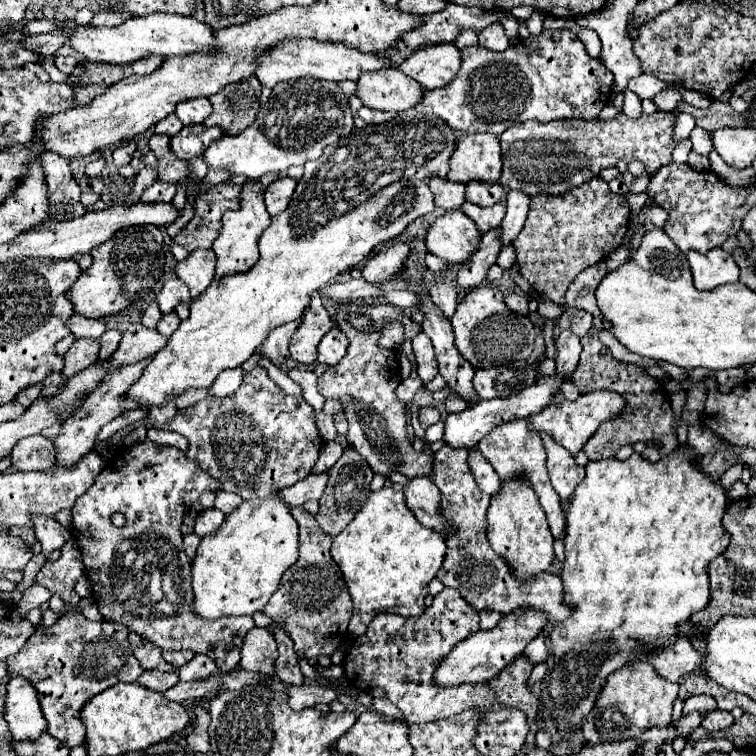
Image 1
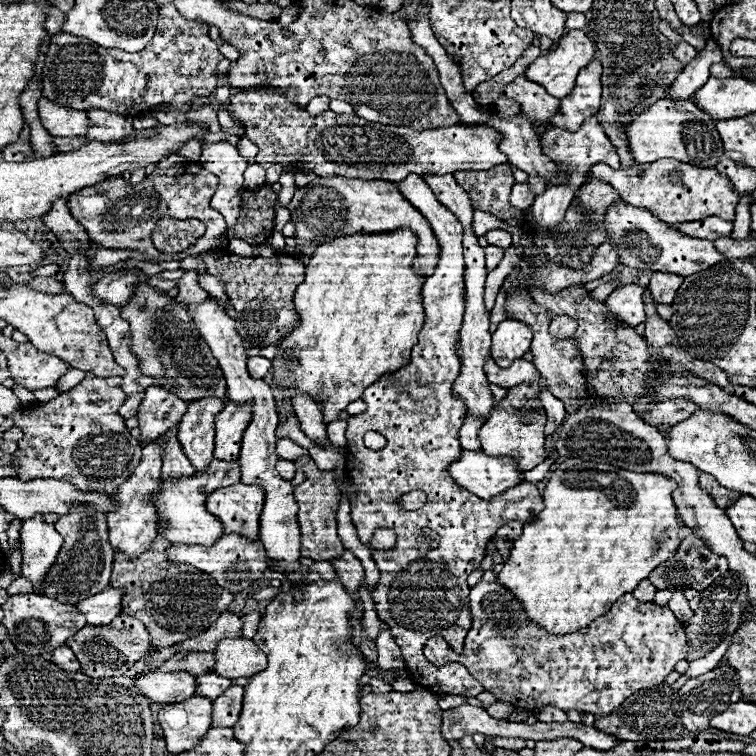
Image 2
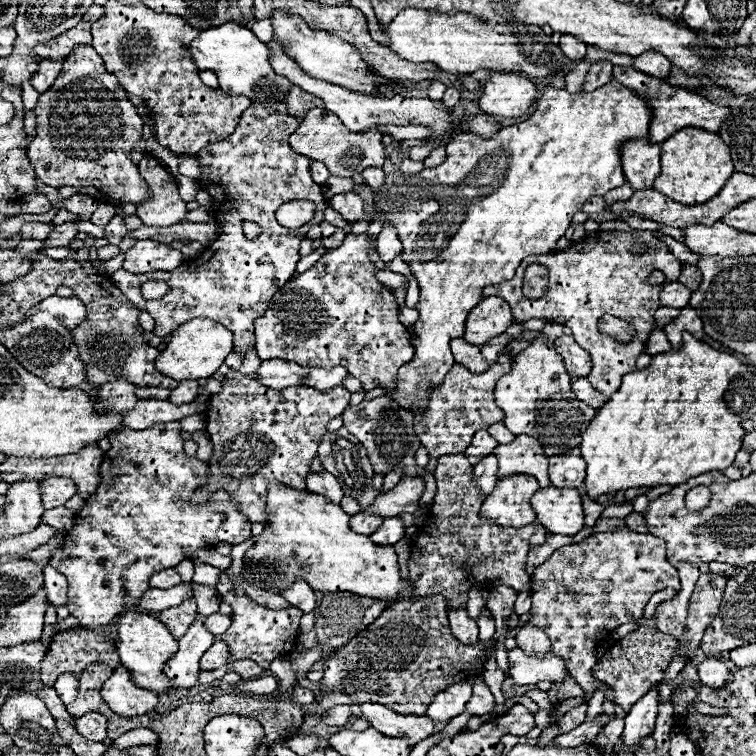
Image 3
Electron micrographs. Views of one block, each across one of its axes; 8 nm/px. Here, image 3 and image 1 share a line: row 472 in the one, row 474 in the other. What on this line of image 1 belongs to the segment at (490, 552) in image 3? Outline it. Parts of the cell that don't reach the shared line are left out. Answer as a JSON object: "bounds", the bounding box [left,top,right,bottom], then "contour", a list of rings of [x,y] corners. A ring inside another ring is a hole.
{"bounds":[432,446,568,622],"contour":[[[442,446],[434,454],[432,482],[442,492],[440,512],[446,518],[446,522],[456,530],[452,536],[446,538],[446,556],[436,578],[448,588],[458,586],[460,596],[478,610],[494,608],[500,614],[508,614],[520,606],[534,606],[548,612],[552,622],[564,620],[564,616],[568,616],[568,608],[564,608],[562,602],[560,576],[554,576],[550,572],[540,572],[536,574],[536,578],[518,580],[512,568],[508,566],[508,562],[502,556],[496,556],[492,546],[488,544],[486,510],[490,504],[490,496],[478,488],[466,458],[468,458],[468,450],[464,448]]]}

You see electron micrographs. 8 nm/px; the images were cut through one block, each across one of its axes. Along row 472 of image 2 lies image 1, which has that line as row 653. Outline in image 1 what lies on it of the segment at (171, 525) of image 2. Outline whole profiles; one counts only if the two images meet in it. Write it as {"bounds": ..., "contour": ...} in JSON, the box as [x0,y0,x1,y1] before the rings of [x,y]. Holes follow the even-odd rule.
{"bounds":[70,444,254,672],"contour":[[[146,444],[146,446],[122,446],[118,448],[106,462],[106,466],[92,488],[80,500],[76,500],[72,508],[72,528],[70,534],[76,540],[82,562],[86,566],[86,576],[92,584],[94,602],[104,620],[124,624],[128,630],[138,632],[142,638],[160,646],[162,650],[192,650],[196,654],[208,654],[220,672],[230,672],[240,662],[240,648],[246,632],[254,628],[252,616],[238,618],[218,618],[204,620],[192,610],[194,592],[192,592],[192,574],[190,574],[190,558],[182,548],[182,518],[184,514],[199,501],[200,494],[210,490],[218,494],[222,490],[220,482],[200,470],[192,460],[184,456],[178,448]],[[114,512],[122,512],[126,516],[126,526],[116,528],[110,520]]]}

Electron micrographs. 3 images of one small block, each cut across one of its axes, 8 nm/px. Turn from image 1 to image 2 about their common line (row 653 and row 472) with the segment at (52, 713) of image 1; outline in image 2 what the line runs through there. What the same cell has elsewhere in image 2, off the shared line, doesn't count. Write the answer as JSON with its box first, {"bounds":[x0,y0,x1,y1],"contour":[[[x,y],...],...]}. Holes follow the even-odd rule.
{"bounds":[6,374,140,494],"contour":[[[86,374],[84,380],[48,404],[34,410],[16,410],[6,414],[24,432],[16,450],[16,478],[28,482],[34,478],[68,480],[82,492],[116,494],[116,488],[128,480],[140,462],[140,442],[128,434],[118,408],[126,396],[120,390],[120,378],[98,378]]]}

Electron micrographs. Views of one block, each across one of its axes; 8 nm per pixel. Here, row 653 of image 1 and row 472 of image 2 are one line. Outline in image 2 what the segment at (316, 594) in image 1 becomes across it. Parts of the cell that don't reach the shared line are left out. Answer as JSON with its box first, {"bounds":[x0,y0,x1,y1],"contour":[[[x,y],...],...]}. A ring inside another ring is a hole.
{"bounds":[294,456,346,560],"contour":[[[302,456],[298,460],[294,460],[296,464],[296,472],[302,472],[306,478],[300,486],[294,488],[294,496],[298,502],[298,526],[300,526],[300,538],[302,538],[302,546],[300,546],[300,554],[304,558],[310,560],[334,560],[336,556],[340,556],[340,552],[344,552],[346,548],[342,546],[338,534],[336,534],[336,512],[342,500],[342,494],[338,490],[338,484],[334,480],[334,472],[328,470],[318,470],[314,460],[308,456]]]}

